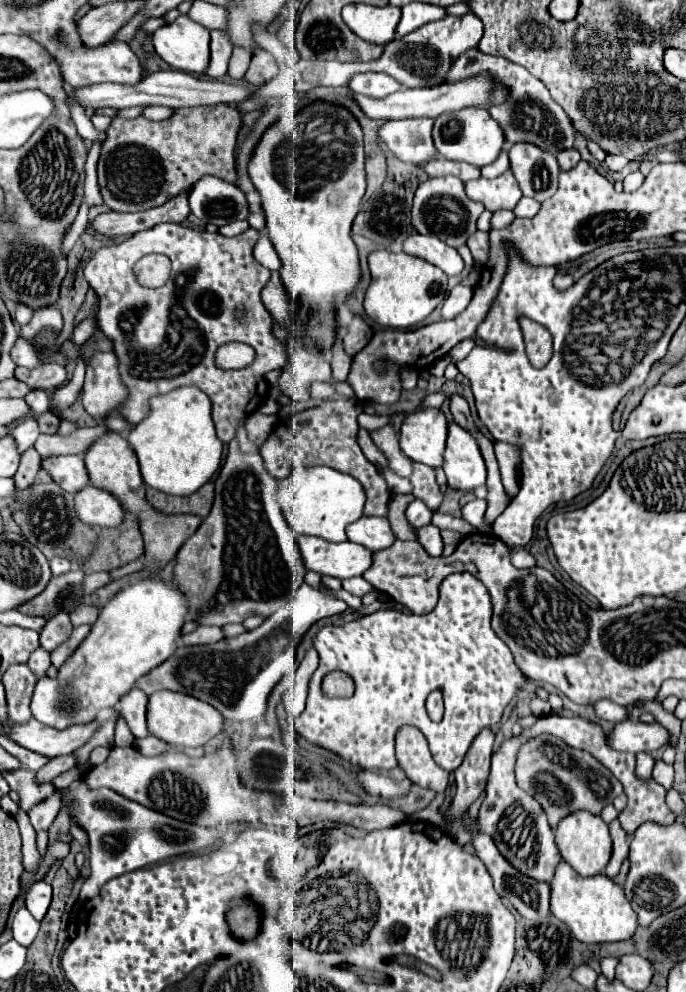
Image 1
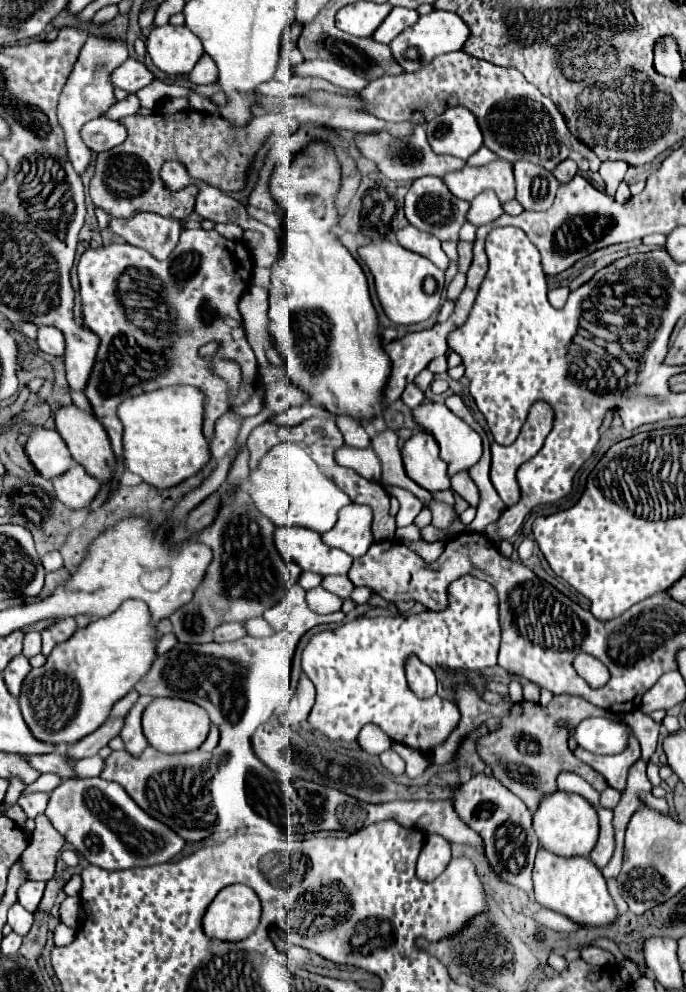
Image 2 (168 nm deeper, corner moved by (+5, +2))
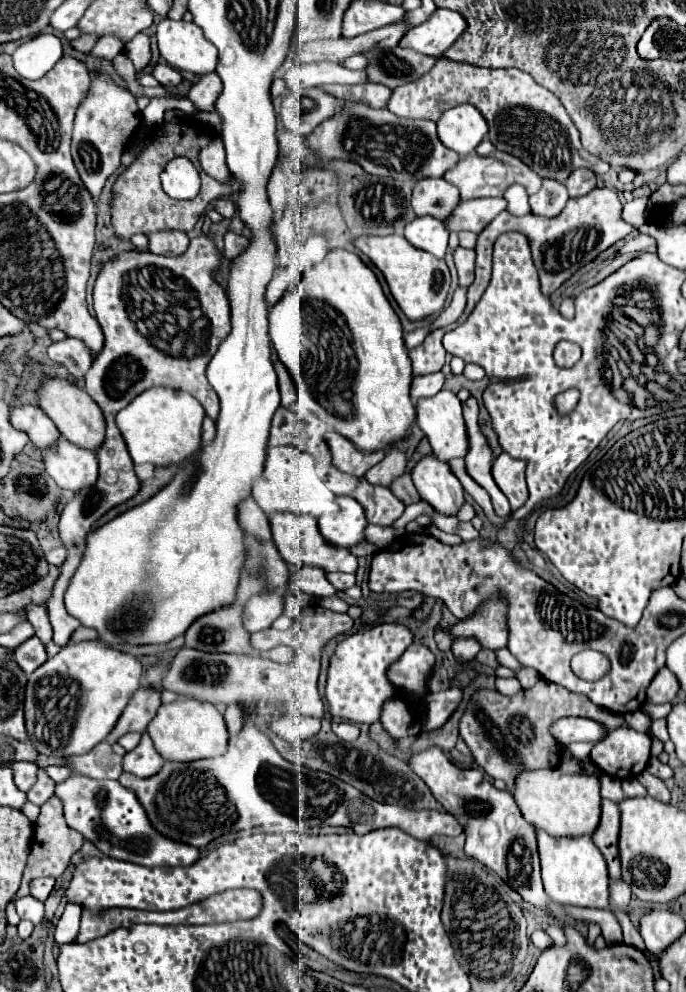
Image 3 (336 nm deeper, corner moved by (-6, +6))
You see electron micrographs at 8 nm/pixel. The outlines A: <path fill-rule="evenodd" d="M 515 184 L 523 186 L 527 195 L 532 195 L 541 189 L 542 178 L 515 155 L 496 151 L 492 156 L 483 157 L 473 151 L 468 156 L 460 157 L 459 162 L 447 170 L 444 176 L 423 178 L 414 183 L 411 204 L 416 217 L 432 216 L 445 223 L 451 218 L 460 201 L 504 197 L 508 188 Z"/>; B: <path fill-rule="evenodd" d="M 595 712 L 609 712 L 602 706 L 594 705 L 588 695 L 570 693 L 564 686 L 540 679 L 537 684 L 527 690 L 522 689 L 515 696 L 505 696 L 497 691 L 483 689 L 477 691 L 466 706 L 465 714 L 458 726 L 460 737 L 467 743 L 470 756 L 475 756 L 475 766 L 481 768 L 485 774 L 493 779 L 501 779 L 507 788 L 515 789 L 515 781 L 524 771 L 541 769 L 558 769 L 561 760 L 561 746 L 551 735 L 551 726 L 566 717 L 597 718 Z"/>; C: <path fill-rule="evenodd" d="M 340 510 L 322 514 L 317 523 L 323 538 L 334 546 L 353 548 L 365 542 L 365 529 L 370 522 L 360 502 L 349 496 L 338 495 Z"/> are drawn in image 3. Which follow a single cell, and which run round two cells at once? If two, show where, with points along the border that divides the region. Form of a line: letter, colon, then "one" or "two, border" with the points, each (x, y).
A: two, border (442, 176), (458, 189), (460, 200)
B: one
C: one

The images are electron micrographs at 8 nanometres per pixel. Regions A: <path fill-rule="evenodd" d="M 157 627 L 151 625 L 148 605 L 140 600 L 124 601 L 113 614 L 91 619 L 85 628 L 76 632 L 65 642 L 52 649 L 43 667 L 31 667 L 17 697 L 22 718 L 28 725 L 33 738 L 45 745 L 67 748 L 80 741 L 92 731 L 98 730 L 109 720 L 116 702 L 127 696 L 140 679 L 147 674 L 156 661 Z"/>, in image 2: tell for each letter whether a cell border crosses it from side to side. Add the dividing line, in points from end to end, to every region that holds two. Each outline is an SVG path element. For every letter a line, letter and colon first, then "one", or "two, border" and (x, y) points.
A: one

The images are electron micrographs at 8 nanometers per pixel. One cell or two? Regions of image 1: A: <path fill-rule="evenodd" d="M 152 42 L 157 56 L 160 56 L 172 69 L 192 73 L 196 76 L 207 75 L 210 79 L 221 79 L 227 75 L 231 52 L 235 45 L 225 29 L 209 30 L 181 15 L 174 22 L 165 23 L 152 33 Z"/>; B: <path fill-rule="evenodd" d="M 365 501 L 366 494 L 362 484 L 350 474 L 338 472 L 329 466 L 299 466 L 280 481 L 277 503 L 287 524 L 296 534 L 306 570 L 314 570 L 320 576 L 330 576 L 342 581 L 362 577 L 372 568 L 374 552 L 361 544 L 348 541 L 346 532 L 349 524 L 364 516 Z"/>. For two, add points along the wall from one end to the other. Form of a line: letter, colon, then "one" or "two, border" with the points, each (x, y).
A: two, border (210, 30), (210, 60), (204, 70), (204, 74)
B: two, border (296, 535), (316, 535), (334, 543), (347, 541)

